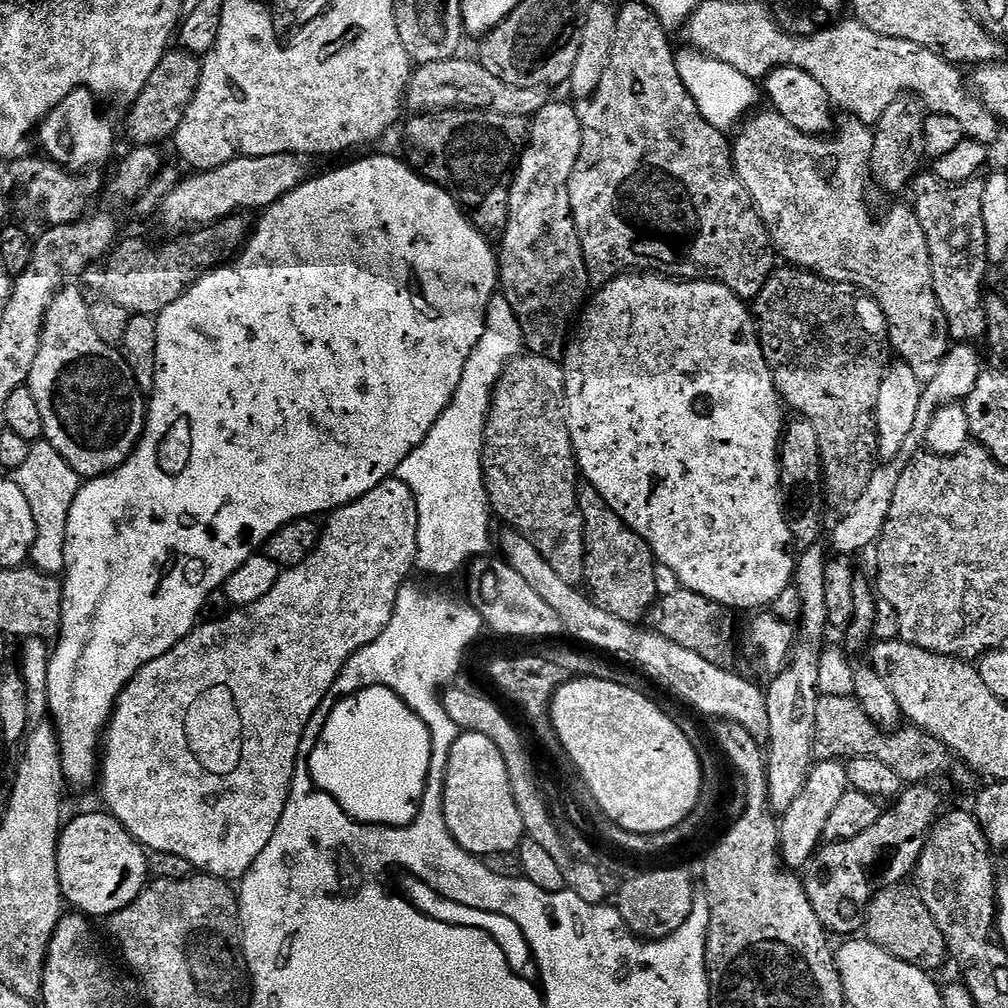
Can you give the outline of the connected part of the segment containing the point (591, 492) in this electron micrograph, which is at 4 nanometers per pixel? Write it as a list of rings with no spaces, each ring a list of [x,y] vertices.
[[[584,482],[576,489],[576,501],[582,514],[584,523],[584,584],[586,585],[587,595],[592,597],[593,604],[596,604],[606,614],[614,614],[614,618],[622,618],[622,622],[630,622],[639,625],[652,610],[652,605],[658,599],[656,592],[656,568],[658,561],[652,555],[650,546],[614,510],[610,510],[608,503],[601,498],[598,490],[594,486]]]

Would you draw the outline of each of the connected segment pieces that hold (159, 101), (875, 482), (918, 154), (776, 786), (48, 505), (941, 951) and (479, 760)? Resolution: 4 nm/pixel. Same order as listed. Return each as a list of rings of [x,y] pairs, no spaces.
[[[170,50],[164,54],[142,94],[127,111],[126,136],[133,147],[157,147],[160,142],[175,137],[185,110],[196,93],[200,81],[200,66],[201,61],[197,57],[183,50]]]
[[[958,342],[949,347],[947,354],[940,360],[934,375],[921,389],[917,413],[914,418],[914,428],[905,439],[902,449],[892,461],[877,465],[872,472],[870,483],[866,486],[865,493],[857,502],[849,507],[849,512],[834,528],[832,532],[832,549],[837,555],[854,556],[868,547],[873,547],[880,538],[890,514],[890,505],[894,500],[894,491],[898,488],[898,481],[903,470],[922,448],[922,441],[926,430],[930,428],[934,414],[941,407],[948,404],[962,402],[974,390],[974,385],[984,369],[983,362],[975,349],[976,346],[968,342]]]
[[[901,94],[896,97],[894,102],[890,102],[890,106],[886,106],[886,112],[882,114],[882,118],[878,118],[878,122],[872,128],[872,162],[870,165],[870,176],[876,184],[884,192],[900,192],[909,187],[912,181],[916,179],[921,171],[920,163],[926,160],[924,150],[924,117],[926,109],[919,99],[913,98],[908,94]]]
[[[797,643],[793,647],[782,671],[771,677],[772,685],[767,685],[764,697],[766,698],[766,714],[770,718],[770,730],[766,741],[766,763],[768,766],[768,806],[773,813],[782,814],[790,810],[794,798],[808,781],[808,774],[814,767],[812,754],[812,723],[816,717],[816,701],[820,687],[818,686],[818,662],[821,649],[812,644]]]
[[[36,442],[31,445],[26,462],[14,471],[14,479],[18,486],[22,486],[22,494],[26,494],[26,502],[30,502],[30,511],[34,514],[36,537],[30,557],[31,567],[51,576],[60,576],[66,562],[66,522],[70,506],[74,506],[74,498],[78,494],[82,478],[68,465],[66,458],[62,458],[62,454],[54,450],[54,446],[46,442]]]
[[[908,884],[892,885],[876,893],[865,912],[864,932],[873,944],[929,974],[935,973],[934,970],[948,962],[950,956],[945,936],[938,930],[933,915],[915,887]]]
[[[461,731],[453,739],[452,749],[448,751],[448,768],[444,771],[444,827],[450,830],[462,850],[481,858],[499,852],[516,852],[520,841],[525,839],[522,814],[518,814],[518,806],[510,790],[502,750],[498,750],[498,746],[494,746],[486,734]]]

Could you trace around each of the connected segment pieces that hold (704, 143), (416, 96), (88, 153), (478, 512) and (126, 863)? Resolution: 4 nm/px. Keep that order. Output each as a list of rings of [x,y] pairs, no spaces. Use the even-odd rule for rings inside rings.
[[[636,2],[636,4],[624,4],[621,8],[618,8],[616,12],[616,29],[614,30],[614,38],[612,39],[612,45],[610,46],[610,62],[606,66],[606,74],[602,74],[602,82],[598,82],[598,90],[592,96],[592,99],[587,101],[586,107],[583,109],[580,125],[582,126],[582,150],[578,154],[578,162],[574,162],[574,170],[570,174],[570,182],[568,183],[568,189],[570,190],[570,206],[572,207],[572,217],[574,218],[574,226],[576,227],[576,233],[580,239],[580,245],[582,246],[582,258],[586,262],[586,270],[588,271],[588,279],[593,285],[603,286],[611,282],[616,276],[623,276],[631,273],[633,270],[639,270],[644,274],[659,274],[669,278],[675,278],[681,280],[717,280],[720,284],[725,284],[730,290],[734,290],[734,294],[738,294],[740,299],[745,302],[755,301],[756,295],[762,290],[762,286],[766,286],[766,282],[772,277],[774,269],[778,264],[778,256],[772,247],[772,239],[768,236],[766,226],[762,222],[762,218],[758,214],[758,210],[752,205],[752,199],[750,194],[746,190],[746,186],[742,186],[742,182],[738,178],[735,168],[732,167],[732,158],[730,155],[730,144],[726,139],[724,141],[725,133],[719,128],[710,126],[710,122],[706,122],[700,116],[699,110],[696,108],[696,104],[690,98],[688,91],[682,86],[682,80],[676,69],[676,56],[672,48],[668,45],[668,36],[666,33],[665,25],[661,24],[660,19],[655,16],[650,8],[642,2]]]
[[[460,59],[426,62],[413,71],[406,93],[407,107],[412,107],[413,113],[445,112],[451,108],[469,108],[479,112],[531,118],[538,114],[538,110],[542,110],[542,106],[550,103],[549,93],[543,88],[510,86],[502,82],[502,78],[494,78],[490,70],[481,66],[479,59]]]
[[[85,88],[72,92],[65,98],[60,105],[52,111],[45,120],[39,125],[40,144],[44,147],[43,155],[49,161],[55,162],[60,166],[67,166],[72,170],[92,170],[95,164],[100,164],[112,152],[112,147],[116,144],[116,132],[112,129],[112,124],[100,113],[97,97]]]
[[[502,294],[493,296],[482,338],[466,358],[466,370],[462,370],[462,382],[458,382],[454,398],[442,410],[438,422],[430,426],[430,434],[400,464],[398,479],[414,494],[418,506],[415,567],[419,571],[421,568],[432,576],[452,576],[480,556],[489,555],[488,547],[493,547],[494,532],[492,536],[488,523],[494,520],[494,513],[484,485],[484,424],[497,378],[525,348],[522,326],[510,302]]]
[[[107,811],[88,812],[85,816],[76,816],[72,821],[63,825],[58,850],[56,851],[56,861],[58,862],[58,882],[60,883],[60,893],[64,895],[65,905],[72,904],[77,913],[89,918],[101,916],[107,918],[114,915],[118,910],[130,906],[134,898],[144,889],[145,884],[149,883],[150,873],[148,870],[149,853],[144,845],[139,844]]]

